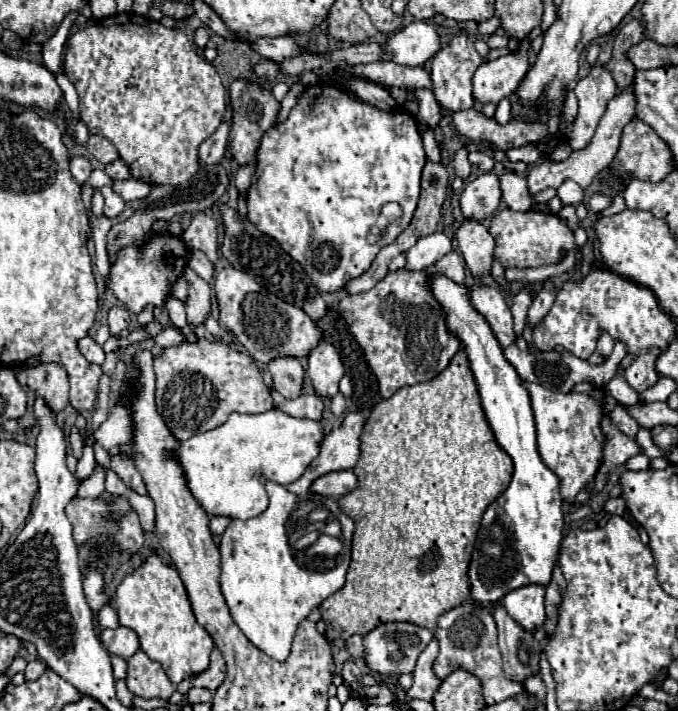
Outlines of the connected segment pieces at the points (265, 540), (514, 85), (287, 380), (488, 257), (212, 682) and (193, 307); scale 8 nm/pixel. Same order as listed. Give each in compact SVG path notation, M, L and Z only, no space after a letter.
M265 481L265 487L270 497L268 509L254 519L232 519L222 533L220 587L240 631L268 657L286 661L298 623L326 597L342 589L348 563L344 561L324 571L300 567L292 555L286 533L286 521L300 497L272 481Z
M522 39L518 43L518 51L482 63L472 77L474 97L482 103L500 103L502 97L514 93L530 69L528 51L530 39Z
M282 355L282 357L274 357L268 363L268 371L272 373L274 379L274 389L286 397L286 399L296 399L300 395L300 387L302 387L302 375L304 369L300 365L300 361L292 355Z
M464 221L456 233L458 249L474 279L484 281L494 261L494 239L478 221Z
M214 649L210 659L212 659L212 665L209 665L204 673L192 677L192 679L186 679L186 681L182 681L182 683L176 685L176 689L178 689L182 695L186 695L186 691L188 691L190 687L207 688L214 693L214 691L224 683L224 679L226 679L226 661L224 661L222 653L220 653L218 649Z
M190 267L184 269L184 279L188 281L188 299L186 299L186 317L188 325L200 327L210 315L210 285L202 281Z

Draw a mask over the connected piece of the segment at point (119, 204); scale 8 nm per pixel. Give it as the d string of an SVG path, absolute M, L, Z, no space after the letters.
M100 187L98 189L102 195L104 195L104 199L106 199L106 207L104 207L104 215L106 217L116 217L116 215L120 215L122 211L124 211L124 201L122 201L122 197L118 197L114 191L112 191L112 187Z

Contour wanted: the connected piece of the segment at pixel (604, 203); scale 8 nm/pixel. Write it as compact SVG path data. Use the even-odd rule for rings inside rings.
M592 195L590 201L588 201L588 207L590 207L590 211L600 213L600 211L604 211L610 205L610 201L612 199L608 195Z

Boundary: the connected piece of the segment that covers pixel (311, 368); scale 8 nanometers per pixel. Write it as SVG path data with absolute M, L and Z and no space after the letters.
M322 339L308 355L308 377L322 397L334 397L338 393L338 381L344 375L344 365L332 343Z

